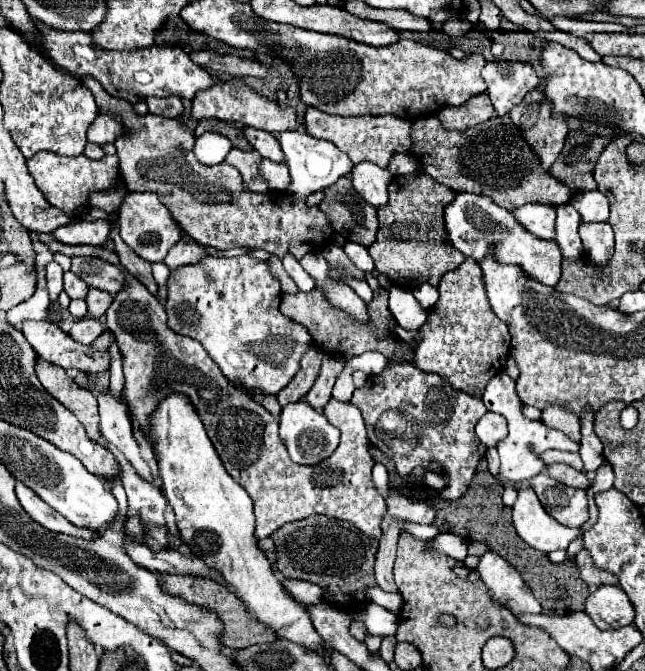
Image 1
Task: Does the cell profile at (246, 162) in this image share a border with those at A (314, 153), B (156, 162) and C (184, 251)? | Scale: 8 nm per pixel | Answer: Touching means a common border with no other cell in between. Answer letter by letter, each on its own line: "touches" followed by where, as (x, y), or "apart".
A: apart
B: touches (243, 180)
C: apart

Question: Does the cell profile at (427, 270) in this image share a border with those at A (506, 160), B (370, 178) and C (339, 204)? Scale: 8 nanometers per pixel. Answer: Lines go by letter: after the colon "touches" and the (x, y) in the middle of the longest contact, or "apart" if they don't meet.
A: touches (439, 182)
B: touches (388, 194)
C: touches (378, 228)

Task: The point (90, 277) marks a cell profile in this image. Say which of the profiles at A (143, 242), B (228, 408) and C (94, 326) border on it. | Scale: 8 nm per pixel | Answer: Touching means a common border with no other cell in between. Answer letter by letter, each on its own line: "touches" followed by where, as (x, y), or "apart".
A: apart
B: touches (124, 287)
C: apart

